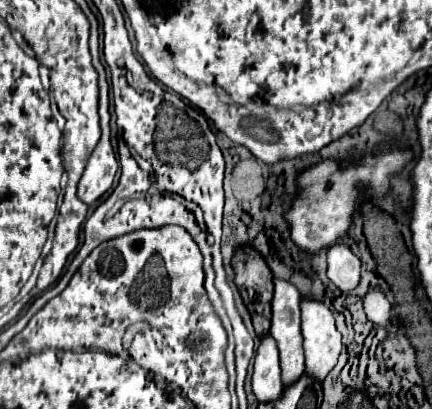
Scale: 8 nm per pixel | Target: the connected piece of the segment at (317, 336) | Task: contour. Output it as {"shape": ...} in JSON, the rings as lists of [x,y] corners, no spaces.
{"shape":[[[303,299],[301,331],[305,339],[305,371],[323,381],[325,375],[335,367],[343,349],[341,333],[335,329],[335,317],[331,309],[319,299]]]}

